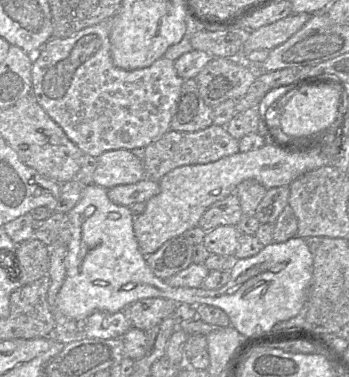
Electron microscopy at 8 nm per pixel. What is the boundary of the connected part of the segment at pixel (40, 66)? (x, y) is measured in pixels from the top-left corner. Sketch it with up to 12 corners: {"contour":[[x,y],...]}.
{"contour":[[112,17],[51,38],[32,94],[95,158],[170,129],[184,80],[111,58]]}

